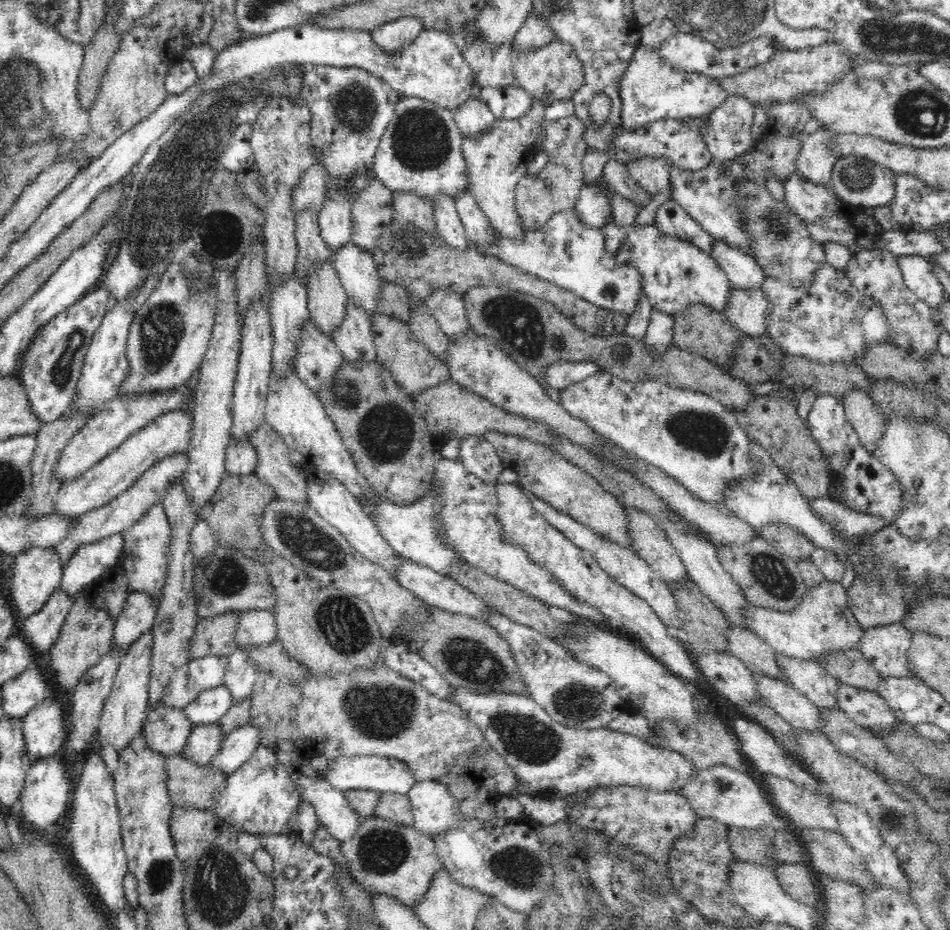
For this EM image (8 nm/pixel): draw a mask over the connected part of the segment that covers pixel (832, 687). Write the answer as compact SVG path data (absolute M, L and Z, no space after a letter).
M777 654L781 670L789 683L818 709L839 709L837 691L841 684L833 678L820 663L800 661Z

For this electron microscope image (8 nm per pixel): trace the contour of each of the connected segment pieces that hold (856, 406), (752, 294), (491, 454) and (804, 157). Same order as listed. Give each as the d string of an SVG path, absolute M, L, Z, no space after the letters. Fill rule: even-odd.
M850 390L842 399L847 421L856 430L860 444L870 453L885 434L885 415L865 390Z
M762 289L731 290L724 313L743 336L758 338L766 333L769 301Z
M472 436L460 441L458 460L480 480L492 484L498 484L498 478L504 470L496 447L482 436Z
M830 129L808 134L802 141L801 151L796 162L800 177L816 185L828 185L832 180L832 169L844 156L832 151L829 140L838 132Z

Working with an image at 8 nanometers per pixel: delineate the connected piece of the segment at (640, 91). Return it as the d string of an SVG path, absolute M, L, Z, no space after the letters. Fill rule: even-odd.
M642 45L636 48L630 64L623 72L618 92L622 101L621 122L627 129L639 129L660 119L670 117L685 119L695 114L711 112L716 110L716 107L720 106L721 102L726 100L729 95L719 85L717 79L712 79L710 76L698 72L686 72L685 70L672 68L671 64L658 54L657 49Z

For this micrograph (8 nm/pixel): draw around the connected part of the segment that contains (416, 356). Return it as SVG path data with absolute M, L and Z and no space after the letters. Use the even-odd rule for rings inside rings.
M379 311L371 318L372 336L377 350L377 360L387 368L394 382L412 398L422 394L428 388L450 380L450 371L446 362L436 358L410 330L409 324L398 318L392 318Z

